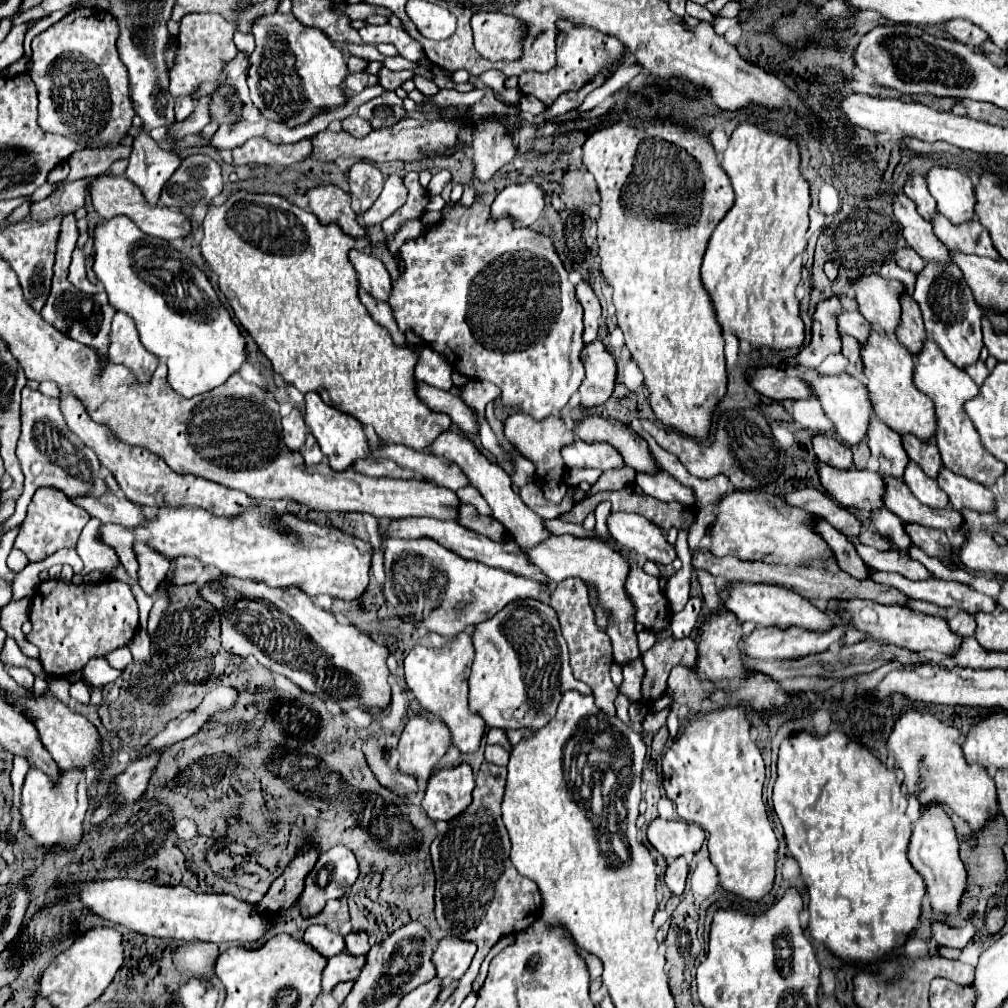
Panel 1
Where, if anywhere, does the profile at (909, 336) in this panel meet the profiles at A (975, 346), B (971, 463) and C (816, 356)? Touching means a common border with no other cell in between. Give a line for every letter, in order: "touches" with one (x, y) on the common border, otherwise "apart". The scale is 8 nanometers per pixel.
A: touches (921, 315)
B: touches (921, 347)
C: apart

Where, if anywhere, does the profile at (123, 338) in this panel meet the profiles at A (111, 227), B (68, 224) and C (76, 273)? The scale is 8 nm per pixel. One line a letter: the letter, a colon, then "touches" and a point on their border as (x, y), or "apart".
A: touches (138, 334)
B: touches (108, 335)
C: apart

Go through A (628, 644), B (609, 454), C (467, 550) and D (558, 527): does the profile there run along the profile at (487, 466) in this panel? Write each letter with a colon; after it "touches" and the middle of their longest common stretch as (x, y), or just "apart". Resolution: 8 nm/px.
A: touches (539, 543)
B: apart
C: touches (517, 544)
D: touches (547, 528)

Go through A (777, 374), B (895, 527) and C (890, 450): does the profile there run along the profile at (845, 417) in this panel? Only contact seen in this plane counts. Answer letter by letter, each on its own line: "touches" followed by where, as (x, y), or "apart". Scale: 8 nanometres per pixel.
A: touches (810, 388)
B: apart
C: touches (868, 428)

